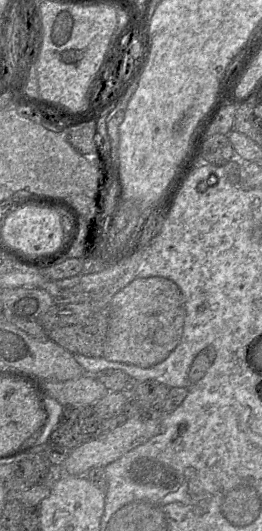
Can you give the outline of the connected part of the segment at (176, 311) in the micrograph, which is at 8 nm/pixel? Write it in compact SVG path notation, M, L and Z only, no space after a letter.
M161 276L136 277L110 301L103 357L142 368L151 367L166 359L177 346L184 320L184 298L174 281Z

